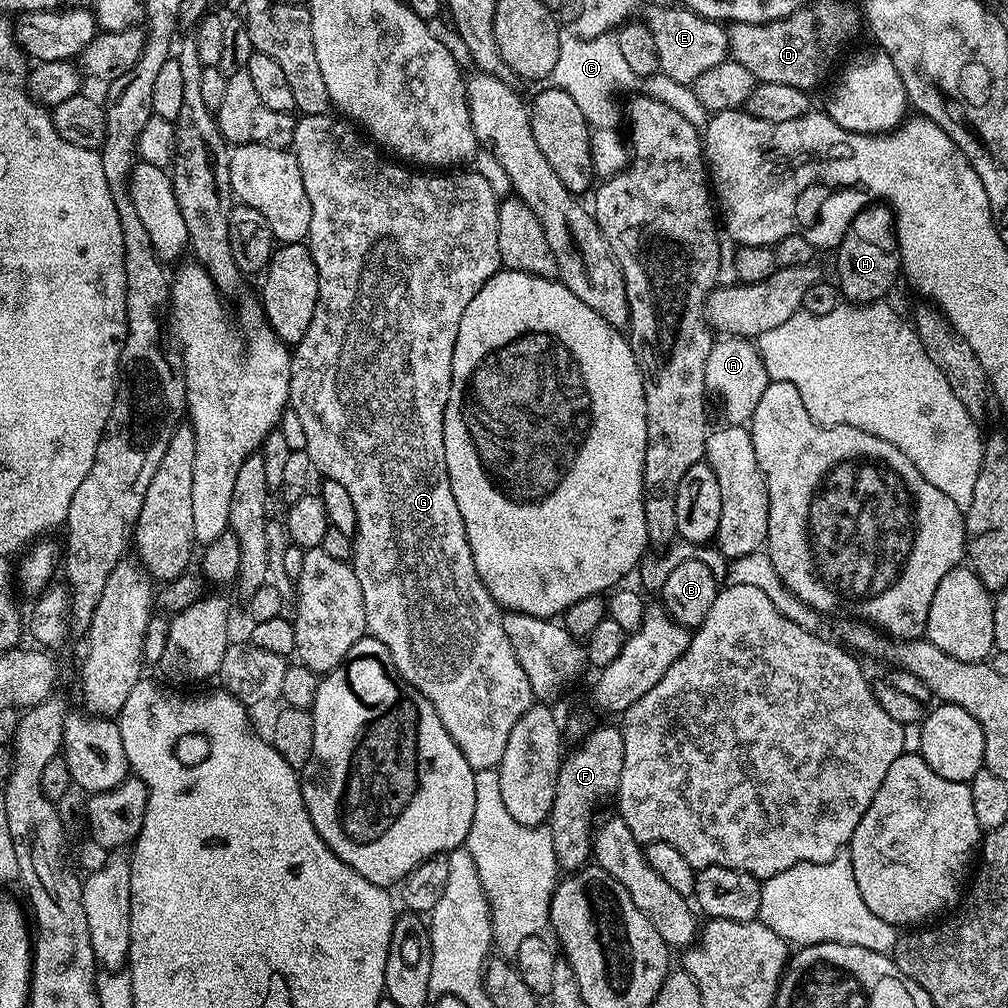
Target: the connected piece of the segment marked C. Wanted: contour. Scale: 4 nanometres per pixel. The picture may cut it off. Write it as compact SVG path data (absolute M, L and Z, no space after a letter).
M575 34L561 35L558 62L554 62L550 80L555 87L566 90L566 94L574 98L578 110L582 110L592 128L616 128L618 122L612 92L631 93L631 88L638 84L638 77L634 70L630 70L612 34L595 36L589 40Z

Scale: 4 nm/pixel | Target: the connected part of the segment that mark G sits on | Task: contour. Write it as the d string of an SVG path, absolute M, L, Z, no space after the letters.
M332 114L300 116L296 122L294 138L292 139L290 148L298 158L298 166L302 170L302 186L306 186L306 198L310 198L310 210L312 213L310 214L310 230L308 231L306 243L310 254L314 258L314 266L318 266L318 302L314 306L314 318L310 318L310 326L306 326L306 334L294 345L294 351L292 352L292 373L290 374L290 394L288 395L290 412L291 415L292 412L296 415L296 420L300 423L300 432L304 435L303 451L310 454L314 466L318 466L321 477L333 480L334 482L340 482L346 488L347 493L350 494L351 501L354 502L357 524L352 541L352 559L350 563L354 574L358 578L358 586L362 586L362 602L366 606L368 632L374 638L378 638L378 642L382 642L382 646L386 646L386 650L390 650L390 658L394 658L394 666L398 670L400 677L410 686L414 686L414 690L418 690L434 706L438 718L442 718L442 726L446 726L446 734L450 734L450 738L454 738L458 750L462 750L462 754L466 756L466 762L470 762L470 766L477 770L481 768L496 768L499 765L502 754L506 750L506 742L510 739L510 730L514 730L514 722L518 722L518 718L528 708L532 707L534 697L530 690L530 678L526 678L526 670L522 670L522 666L518 663L518 658L514 658L514 650L510 646L510 638L506 638L506 630L502 630L502 609L486 590L486 586L474 566L470 542L466 538L466 526L462 522L462 514L458 514L458 502L454 502L454 494L450 490L450 478L446 470L446 446L444 445L444 411L446 410L446 402L450 394L450 386L452 385L452 359L454 358L454 346L458 338L458 322L462 322L462 314L466 314L466 306L470 306L470 298L474 298L474 294L478 294L478 290L482 290L485 282L495 272L501 271L502 268L500 255L498 254L498 210L500 209L498 197L494 190L490 188L490 183L486 182L486 178L480 176L477 171L469 170L469 172L460 172L464 170L456 170L451 174L429 174L424 170L413 170L411 167L405 166L403 163L381 154L355 127L349 126L343 119L337 118Z

